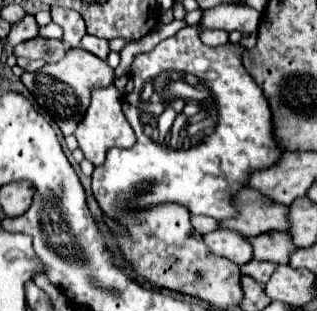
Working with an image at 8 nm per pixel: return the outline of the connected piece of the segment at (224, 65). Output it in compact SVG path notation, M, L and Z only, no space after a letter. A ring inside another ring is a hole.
M193 26L179 30L175 36L159 42L151 52L139 54L131 66L131 78L135 88L131 94L123 96L123 114L129 118L135 130L137 144L129 150L111 148L101 166L93 170L93 196L111 220L119 218L127 210L147 210L149 206L177 202L185 206L191 216L205 214L215 220L225 220L235 216L233 196L239 188L247 184L249 172L273 166L281 152L273 142L271 112L263 90L253 82L241 64L243 48L239 44L225 44L209 48L199 40L199 32ZM177 70L183 74L193 74L211 92L219 122L199 146L187 150L171 150L168 146L155 144L143 132L141 124L141 90L143 84L161 72Z

